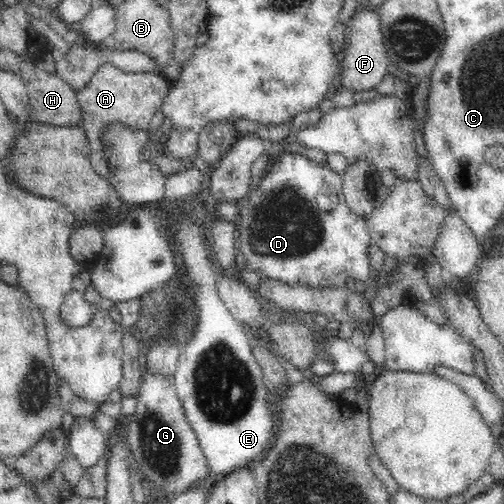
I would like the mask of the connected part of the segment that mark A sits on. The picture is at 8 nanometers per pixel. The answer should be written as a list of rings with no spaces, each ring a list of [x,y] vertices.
[[[104,64],[98,68],[86,88],[76,90],[82,117],[77,126],[86,131],[90,145],[90,162],[99,175],[108,178],[114,172],[113,166],[108,164],[105,148],[102,147],[102,130],[110,124],[123,124],[130,130],[148,130],[152,116],[160,110],[170,87],[171,82],[161,75],[150,72],[132,74],[119,70],[114,64]]]

